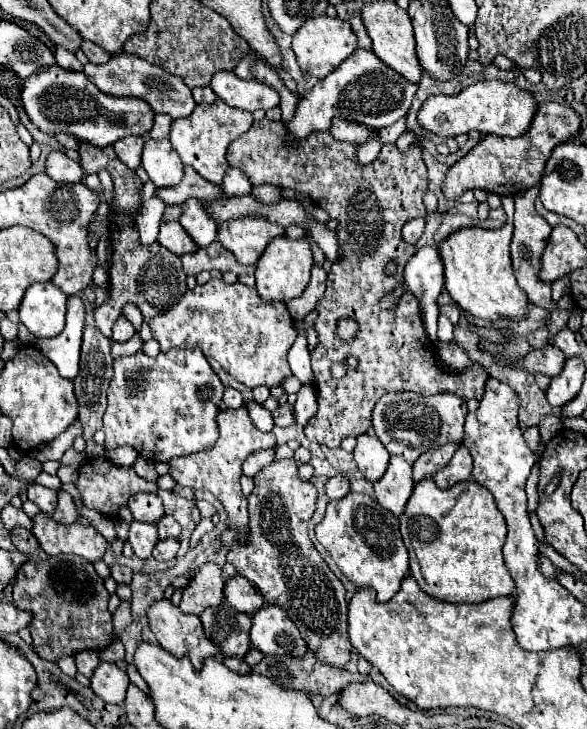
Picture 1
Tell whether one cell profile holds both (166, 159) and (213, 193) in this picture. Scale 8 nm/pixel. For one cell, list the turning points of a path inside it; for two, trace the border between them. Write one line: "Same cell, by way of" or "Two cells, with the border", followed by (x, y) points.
Two cells, with the border (157, 189), (173, 187), (174, 185), (179, 184), (179, 182), (183, 179), (184, 176), (184, 166)

